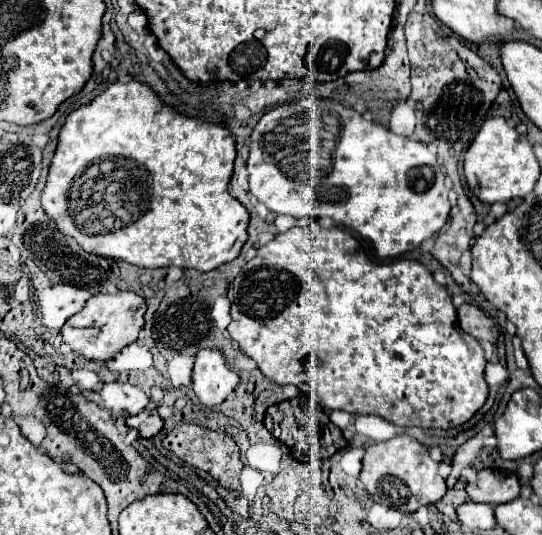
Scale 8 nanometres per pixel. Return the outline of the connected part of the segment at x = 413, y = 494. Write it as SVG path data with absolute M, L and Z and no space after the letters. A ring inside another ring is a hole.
M399 434L391 440L369 444L363 456L363 470L359 480L375 502L399 508L403 512L415 512L423 504L435 504L445 492L447 484L437 472L437 462L429 456L429 448L419 444L409 434Z

